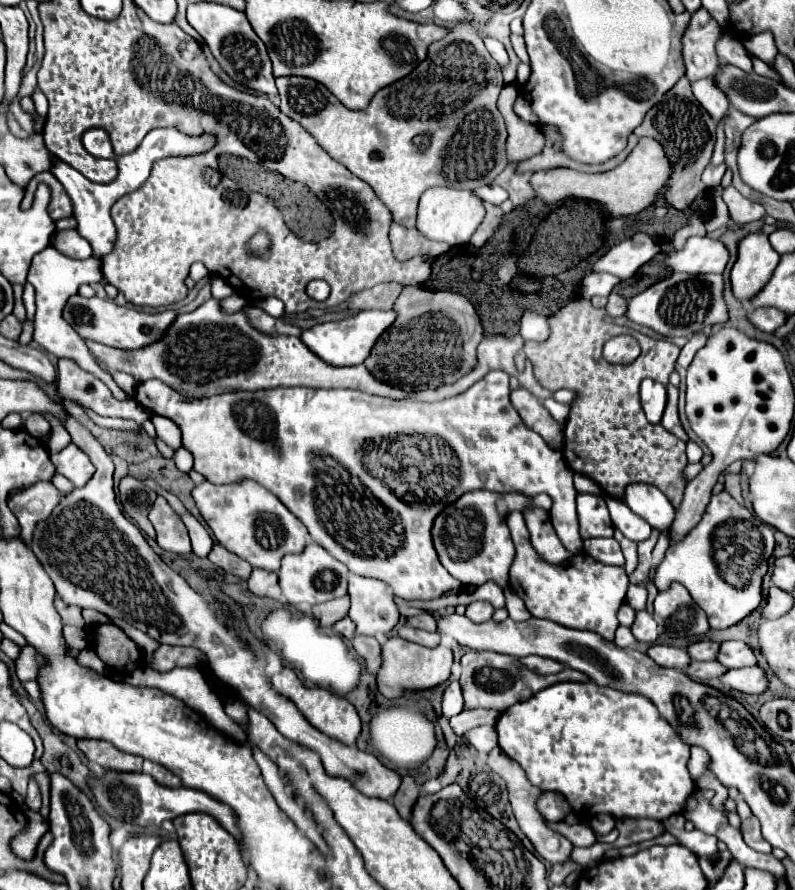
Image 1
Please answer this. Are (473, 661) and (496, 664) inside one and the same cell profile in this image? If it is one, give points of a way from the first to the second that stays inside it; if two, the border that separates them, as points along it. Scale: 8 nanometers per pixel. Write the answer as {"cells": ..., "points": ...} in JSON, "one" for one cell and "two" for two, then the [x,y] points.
{"cells":"one","points":[[484,663]]}

